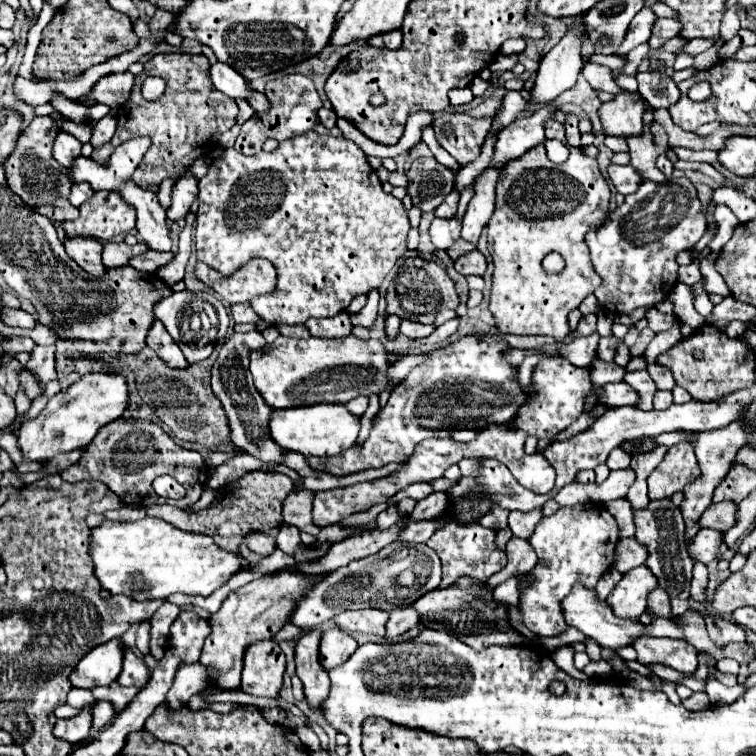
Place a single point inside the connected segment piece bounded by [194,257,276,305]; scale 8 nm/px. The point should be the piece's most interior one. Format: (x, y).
(258, 276)

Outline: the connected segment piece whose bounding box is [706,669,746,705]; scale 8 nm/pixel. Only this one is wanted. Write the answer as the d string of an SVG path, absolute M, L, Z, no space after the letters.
M710 669L708 683L706 683L706 693L710 695L712 705L730 705L730 703L734 703L738 697L742 697L746 693L746 685L726 687L726 685L722 685L722 683L718 683L714 679L714 669Z

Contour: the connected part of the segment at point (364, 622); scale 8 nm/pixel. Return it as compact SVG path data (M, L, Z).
M362 609L362 611L344 611L334 617L334 625L344 633L364 633L384 637L384 625L388 613L380 609Z

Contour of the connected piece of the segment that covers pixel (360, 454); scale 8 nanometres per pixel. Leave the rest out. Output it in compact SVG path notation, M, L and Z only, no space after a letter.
M464 337L460 341L454 341L452 345L432 351L428 361L420 363L418 367L414 367L408 377L402 381L402 385L390 395L388 405L384 409L380 409L374 419L372 419L372 431L366 443L354 443L348 451L334 455L334 457L306 457L308 465L312 465L312 469L318 471L326 471L330 475L336 477L344 477L350 473L358 473L370 467L382 467L386 463L406 463L408 457L412 455L414 447L424 441L428 437L428 433L432 437L446 437L450 429L482 429L484 425L496 423L508 423L512 421L512 417L516 415L516 409L520 407L520 401L524 401L524 389L518 387L516 383L516 369L512 369L504 357L502 351L508 349L510 345L496 339L496 337L484 337L484 339L476 339L476 337Z

